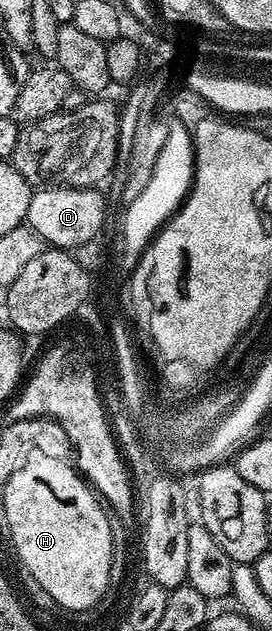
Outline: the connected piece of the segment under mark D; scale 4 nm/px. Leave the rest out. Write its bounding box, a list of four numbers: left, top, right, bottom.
[25,186,107,252]

